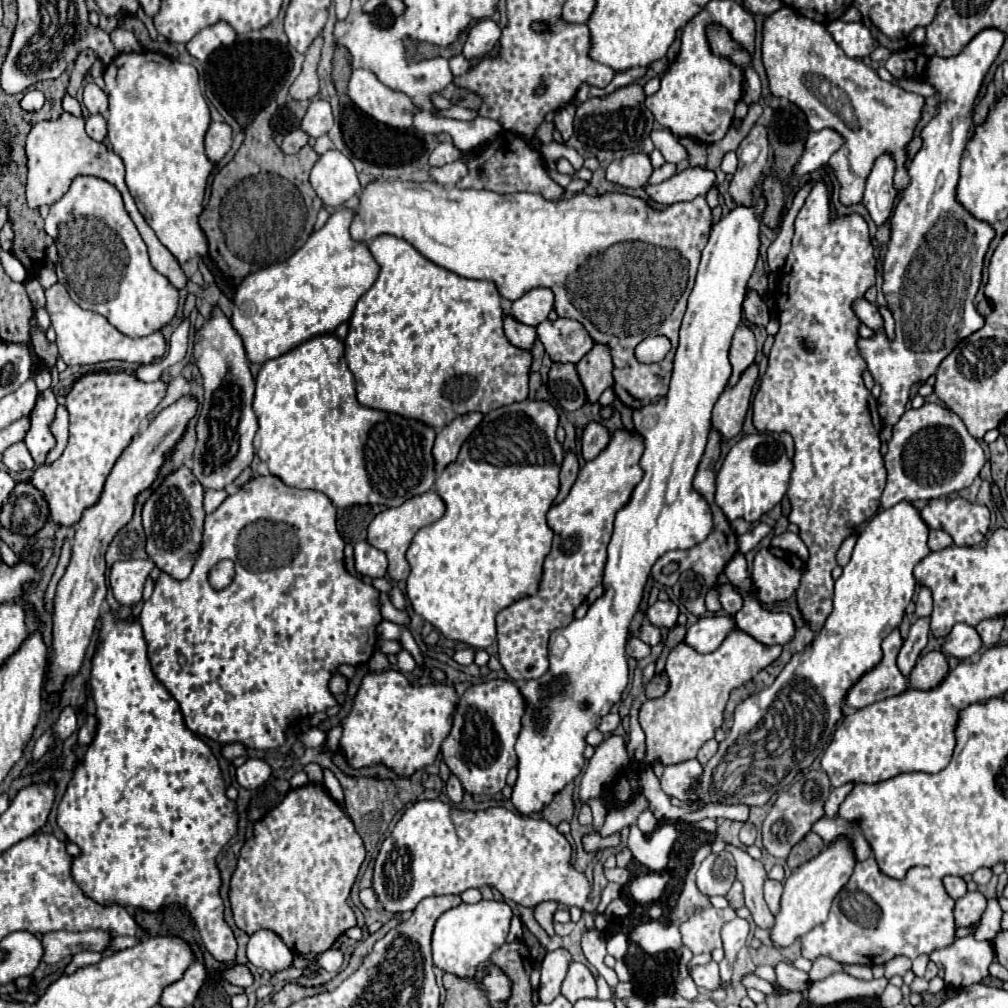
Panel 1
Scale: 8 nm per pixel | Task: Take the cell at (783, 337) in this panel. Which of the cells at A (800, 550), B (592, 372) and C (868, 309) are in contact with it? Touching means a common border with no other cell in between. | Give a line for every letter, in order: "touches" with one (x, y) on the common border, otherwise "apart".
A: touches (805, 545)
B: apart
C: touches (855, 311)

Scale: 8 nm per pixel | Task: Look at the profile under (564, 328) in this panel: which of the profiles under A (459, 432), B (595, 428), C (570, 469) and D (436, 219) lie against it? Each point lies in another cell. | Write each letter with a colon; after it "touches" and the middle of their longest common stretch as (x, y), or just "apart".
A: apart
B: apart
C: apart
D: touches (581, 325)

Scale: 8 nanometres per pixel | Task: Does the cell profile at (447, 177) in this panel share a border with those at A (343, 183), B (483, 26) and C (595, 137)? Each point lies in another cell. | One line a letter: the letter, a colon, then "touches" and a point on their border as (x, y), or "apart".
A: apart
B: apart
C: apart

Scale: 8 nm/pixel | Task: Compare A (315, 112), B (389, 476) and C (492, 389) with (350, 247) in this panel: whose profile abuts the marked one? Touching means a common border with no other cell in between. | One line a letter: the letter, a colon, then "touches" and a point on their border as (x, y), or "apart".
A: apart
B: touches (297, 345)
C: touches (373, 282)

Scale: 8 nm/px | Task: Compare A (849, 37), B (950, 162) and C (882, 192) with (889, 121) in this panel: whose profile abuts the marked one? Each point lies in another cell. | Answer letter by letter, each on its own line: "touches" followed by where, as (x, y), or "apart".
A: touches (841, 46)
B: touches (906, 181)
C: touches (871, 168)

